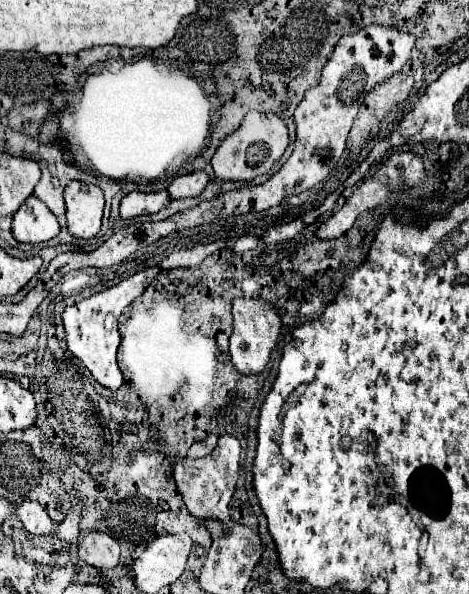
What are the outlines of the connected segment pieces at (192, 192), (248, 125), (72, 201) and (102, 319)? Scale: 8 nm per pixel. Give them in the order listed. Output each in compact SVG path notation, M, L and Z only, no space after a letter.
M192 172L186 176L180 176L172 180L168 186L168 194L172 200L182 200L182 198L196 198L204 192L208 182L208 176L204 172Z
M250 112L244 118L244 122L240 124L240 128L234 134L230 134L216 150L216 154L212 158L214 174L222 182L228 182L228 180L252 182L258 176L264 176L270 172L272 164L280 160L286 146L288 146L288 130L286 130L286 124L282 118L278 118L276 114L270 114L270 112L268 114Z
M72 180L64 190L68 232L76 238L92 238L100 232L104 194L94 184Z
M158 266L146 268L138 274L122 280L120 284L116 284L112 288L106 288L74 306L66 306L62 312L62 324L64 324L64 332L66 332L68 350L78 360L82 360L84 366L90 370L90 374L96 378L96 382L108 390L118 390L122 386L122 372L116 364L116 350L120 344L118 316L132 300L136 300L150 286L150 282L158 276L158 272L160 272Z

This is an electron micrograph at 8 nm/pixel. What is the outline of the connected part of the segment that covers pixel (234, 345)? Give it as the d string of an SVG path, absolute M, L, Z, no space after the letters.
M238 298L232 302L232 320L234 320L234 330L230 336L230 356L236 372L244 376L256 376L264 372L272 348L276 348L280 336L280 318L274 312L274 306L264 300Z

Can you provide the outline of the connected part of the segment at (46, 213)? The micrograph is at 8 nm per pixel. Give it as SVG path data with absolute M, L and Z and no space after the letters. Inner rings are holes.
M30 196L12 216L12 234L18 242L40 244L48 242L58 232L60 232L58 218L36 196Z

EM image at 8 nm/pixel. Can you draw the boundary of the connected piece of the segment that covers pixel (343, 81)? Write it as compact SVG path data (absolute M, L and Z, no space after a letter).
M370 24L352 36L342 36L340 42L336 44L328 64L322 70L320 84L306 92L304 100L298 104L298 108L294 112L296 142L294 142L292 156L286 160L286 164L262 186L248 186L238 192L226 192L220 198L200 202L192 210L184 210L180 214L174 214L172 218L168 218L164 222L132 224L129 227L136 230L136 235L142 226L142 246L147 247L148 244L152 244L172 232L210 224L216 218L242 216L248 212L270 210L270 208L278 206L282 202L282 198L310 190L318 182L326 180L344 152L348 132L352 128L352 122L358 114L358 108L360 108L364 96L380 82L402 72L402 68L410 62L410 52L412 52L414 44L416 44L416 38L412 34L402 34L394 28L384 28L378 24Z

